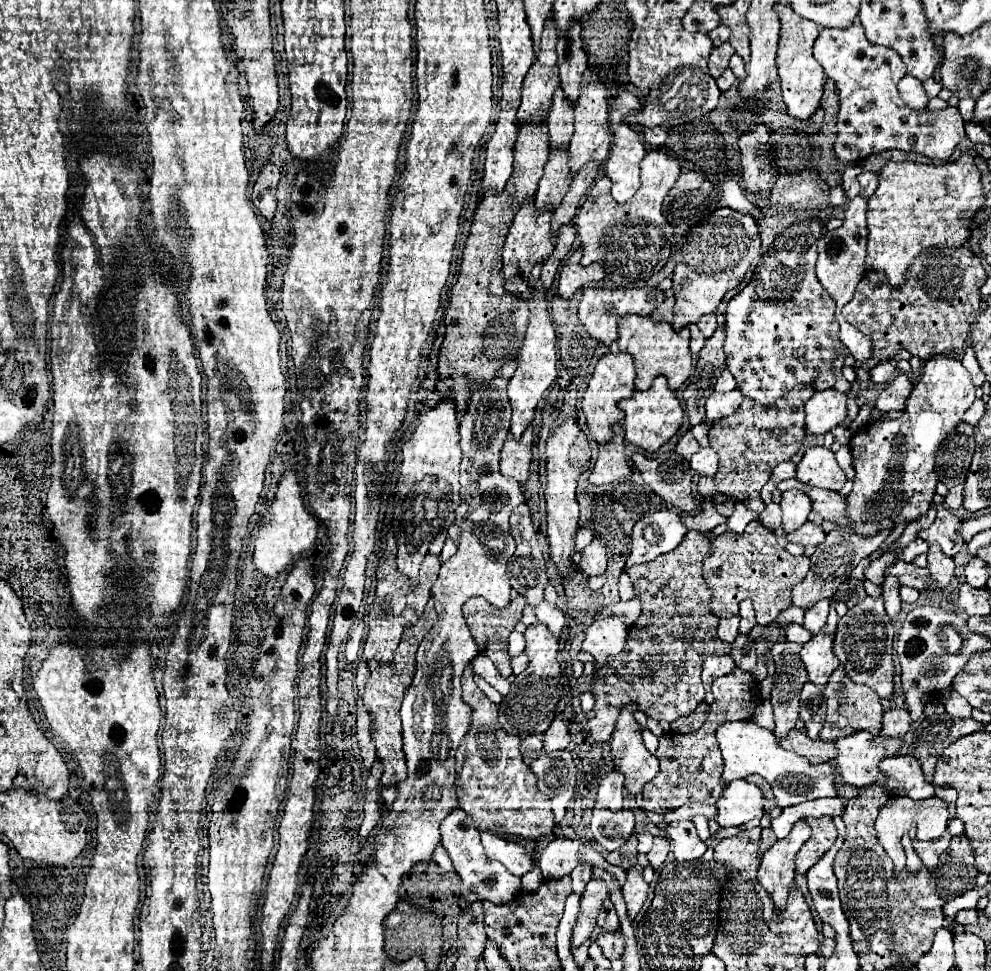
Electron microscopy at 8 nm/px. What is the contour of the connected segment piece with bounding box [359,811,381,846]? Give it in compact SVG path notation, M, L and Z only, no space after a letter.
M379 811L365 812L363 822L361 822L361 828L359 828L359 838L361 838L361 844L365 846L365 840L369 836L369 832L375 828L381 819L381 814Z

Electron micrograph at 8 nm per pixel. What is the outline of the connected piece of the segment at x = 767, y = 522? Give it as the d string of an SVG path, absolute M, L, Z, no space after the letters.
M767 504L765 510L759 514L759 522L763 526L767 526L769 530L775 530L781 526L781 512L779 512L779 504Z

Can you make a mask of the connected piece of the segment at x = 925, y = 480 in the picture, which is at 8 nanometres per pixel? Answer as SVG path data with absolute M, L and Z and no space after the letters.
M939 354L925 362L921 380L915 384L911 398L907 400L905 412L897 420L879 418L877 422L867 424L851 438L851 454L855 466L855 486L847 496L847 518L851 520L851 528L859 536L873 536L879 530L895 528L897 524L909 524L927 514L933 494L935 494L935 456L945 440L945 436L961 422L965 410L975 400L975 386L971 382L969 372L961 364L957 354Z

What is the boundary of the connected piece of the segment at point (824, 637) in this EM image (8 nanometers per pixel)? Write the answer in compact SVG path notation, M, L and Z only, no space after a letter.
M831 602L827 624L821 628L819 634L815 634L801 648L801 660L803 660L803 664L807 668L809 682L813 682L817 686L825 686L829 676L839 666L839 660L833 654L833 638L835 638L835 628L837 628L837 620L839 620L833 604L835 602Z

